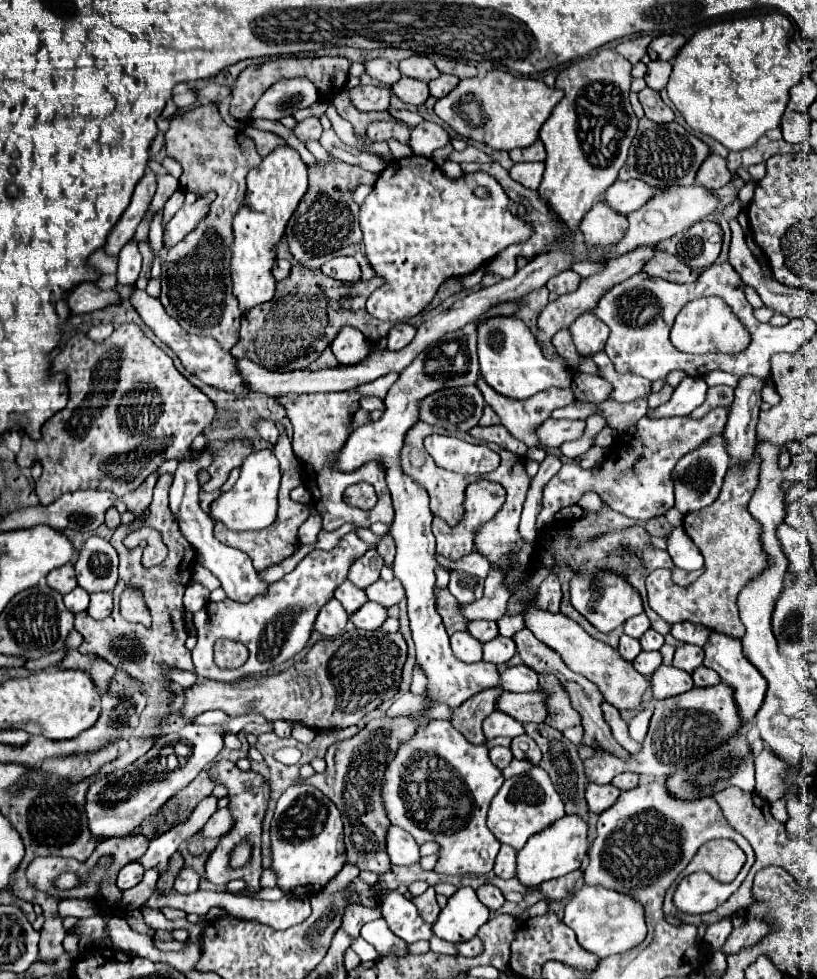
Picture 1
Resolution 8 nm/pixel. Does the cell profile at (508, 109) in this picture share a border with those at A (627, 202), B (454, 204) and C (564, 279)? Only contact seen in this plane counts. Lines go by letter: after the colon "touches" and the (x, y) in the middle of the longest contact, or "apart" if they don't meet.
A: apart
B: apart
C: apart

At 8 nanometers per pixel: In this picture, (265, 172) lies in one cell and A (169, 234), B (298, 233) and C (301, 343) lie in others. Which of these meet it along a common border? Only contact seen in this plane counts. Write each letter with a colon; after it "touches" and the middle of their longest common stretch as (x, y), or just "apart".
A: apart
B: touches (299, 202)
C: touches (264, 301)

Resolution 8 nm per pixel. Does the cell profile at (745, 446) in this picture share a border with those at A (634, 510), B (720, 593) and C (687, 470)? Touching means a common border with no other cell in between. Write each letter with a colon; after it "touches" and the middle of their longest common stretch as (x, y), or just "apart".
A: touches (726, 419)
B: touches (745, 460)
C: touches (727, 446)

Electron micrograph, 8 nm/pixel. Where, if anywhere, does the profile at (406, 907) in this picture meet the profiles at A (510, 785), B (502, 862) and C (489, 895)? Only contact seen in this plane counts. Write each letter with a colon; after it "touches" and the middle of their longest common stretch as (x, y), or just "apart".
A: apart
B: apart
C: apart

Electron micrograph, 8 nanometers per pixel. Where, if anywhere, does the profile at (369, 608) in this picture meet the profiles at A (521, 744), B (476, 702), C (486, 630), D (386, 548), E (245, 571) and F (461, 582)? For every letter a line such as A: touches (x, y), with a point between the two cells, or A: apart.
A: apart
B: apart
C: apart
D: apart
E: apart
F: apart

